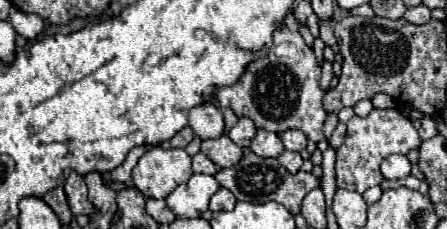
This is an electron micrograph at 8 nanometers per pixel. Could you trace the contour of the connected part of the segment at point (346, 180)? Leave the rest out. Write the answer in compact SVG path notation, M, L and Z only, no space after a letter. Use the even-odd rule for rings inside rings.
M374 109L368 117L352 117L348 121L348 133L344 143L336 149L336 185L338 189L352 189L364 193L366 189L380 185L380 161L392 153L406 155L418 149L422 139L414 129L412 121L404 117L398 109Z

